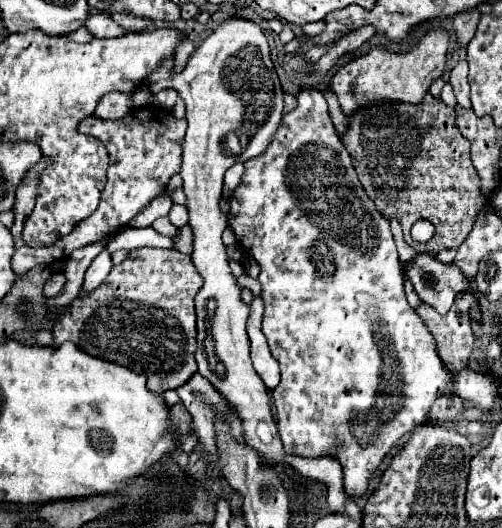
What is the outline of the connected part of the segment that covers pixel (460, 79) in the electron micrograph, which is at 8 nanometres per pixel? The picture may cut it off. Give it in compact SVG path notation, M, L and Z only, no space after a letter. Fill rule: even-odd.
M459 60L457 66L451 70L449 82L453 84L457 104L463 108L471 108L471 96L469 96L469 82L467 82L467 62Z

